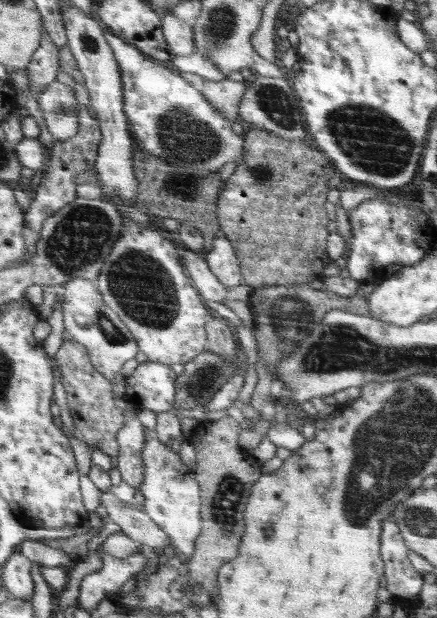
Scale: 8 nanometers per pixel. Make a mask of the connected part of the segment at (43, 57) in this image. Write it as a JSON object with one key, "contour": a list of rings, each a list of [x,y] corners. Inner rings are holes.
{"contour":[[[43,27],[43,40],[40,43],[34,56],[31,58],[31,64],[27,66],[28,88],[20,97],[20,106],[24,107],[29,116],[34,118],[40,127],[40,136],[38,141],[44,145],[45,158],[51,157],[51,150],[54,143],[58,141],[52,138],[52,134],[48,130],[43,110],[41,109],[37,96],[51,82],[56,80],[56,74],[60,69],[59,48],[52,42],[48,31]]]}

